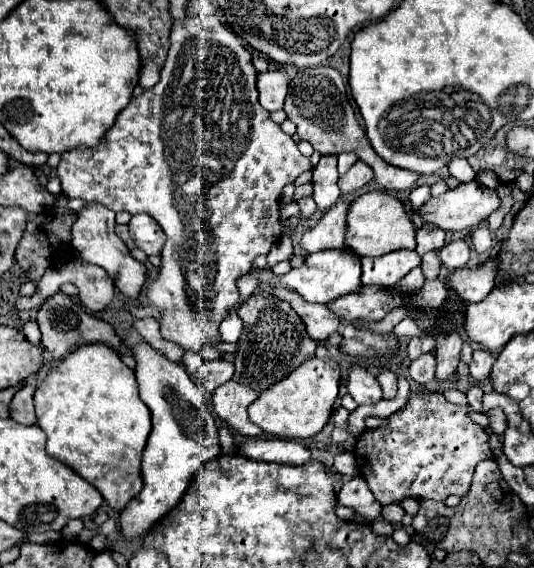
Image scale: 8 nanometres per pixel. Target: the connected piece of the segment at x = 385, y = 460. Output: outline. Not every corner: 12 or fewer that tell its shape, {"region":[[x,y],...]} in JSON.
{"region":[[411,393],[353,455],[381,505],[469,491],[485,429]]}

